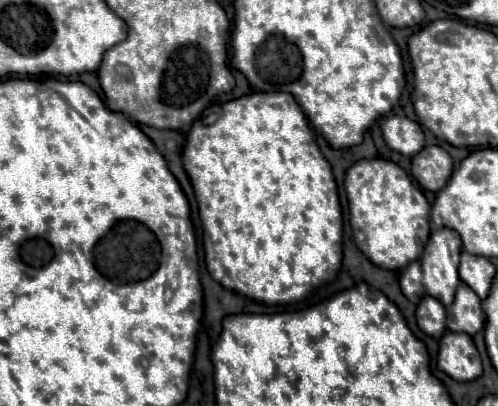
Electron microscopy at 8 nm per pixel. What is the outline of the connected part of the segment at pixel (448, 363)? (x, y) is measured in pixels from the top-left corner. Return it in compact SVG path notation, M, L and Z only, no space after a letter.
M445 332L439 342L437 368L457 382L471 382L481 376L481 356L467 334Z

